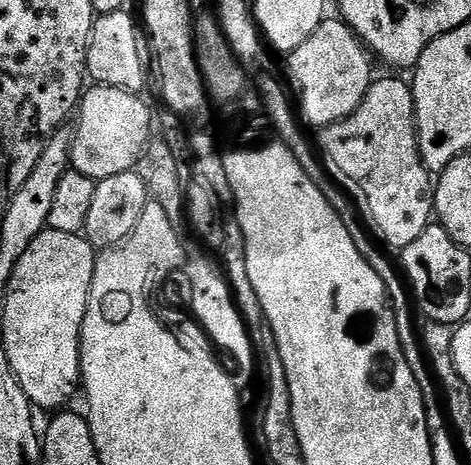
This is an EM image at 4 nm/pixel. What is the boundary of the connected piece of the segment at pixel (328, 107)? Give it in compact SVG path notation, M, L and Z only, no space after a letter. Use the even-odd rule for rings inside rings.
M322 20L320 27L316 27L316 31L312 31L312 35L308 35L308 39L288 55L291 81L289 84L292 89L294 84L293 92L296 94L301 120L307 126L310 124L314 131L321 131L326 126L334 125L353 115L366 98L366 92L372 84L371 54L345 21L330 20Z

